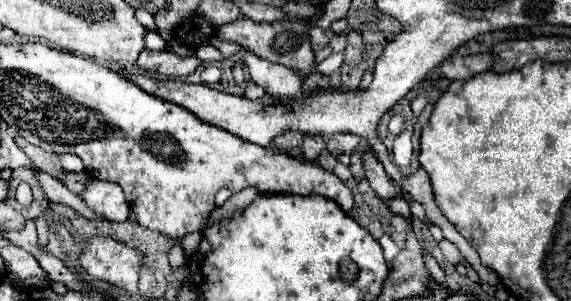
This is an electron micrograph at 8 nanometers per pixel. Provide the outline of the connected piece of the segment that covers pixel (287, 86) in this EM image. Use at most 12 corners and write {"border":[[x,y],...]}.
{"border":[[210,36],[226,58],[240,56],[252,82],[282,100],[302,92],[302,72],[272,64]]}

